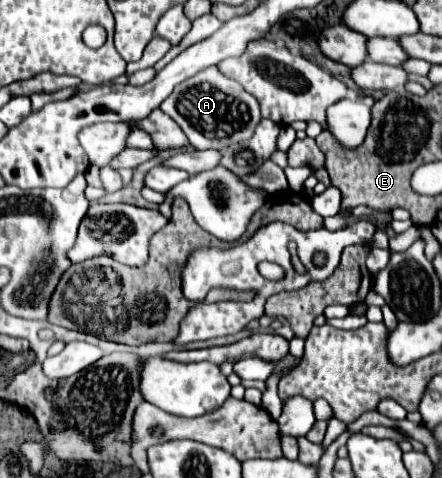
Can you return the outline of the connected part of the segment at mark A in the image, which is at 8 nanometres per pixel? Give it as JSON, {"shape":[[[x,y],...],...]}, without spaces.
{"shape":[[[207,67],[193,77],[179,83],[173,93],[161,103],[161,111],[167,113],[189,137],[195,149],[227,149],[233,143],[253,137],[257,123],[261,121],[259,103],[237,81],[223,77],[217,67]]]}

